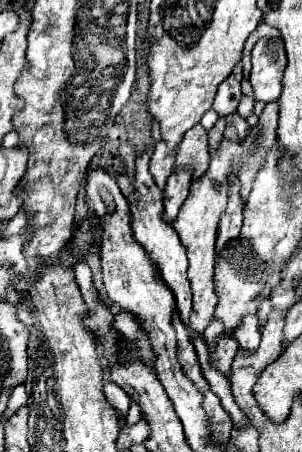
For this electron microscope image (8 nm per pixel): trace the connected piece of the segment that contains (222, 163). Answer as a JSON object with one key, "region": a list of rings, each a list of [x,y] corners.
{"region":[[[270,101],[266,103],[262,115],[258,117],[258,125],[250,127],[246,137],[240,141],[222,137],[218,149],[212,153],[210,157],[210,167],[208,171],[196,179],[190,185],[190,193],[186,197],[186,201],[180,207],[178,217],[174,219],[172,227],[176,229],[176,233],[180,235],[182,245],[188,251],[188,279],[192,285],[192,297],[194,297],[194,327],[198,327],[198,331],[206,329],[206,323],[212,319],[214,315],[214,307],[218,303],[218,295],[214,293],[214,245],[216,245],[216,233],[218,233],[218,223],[220,217],[226,211],[228,205],[228,197],[230,197],[230,187],[238,185],[238,193],[240,199],[246,201],[254,179],[258,175],[258,171],[262,169],[268,151],[272,149],[272,145],[276,143],[276,127],[278,127],[278,111],[280,111],[280,103],[278,101]]]}

